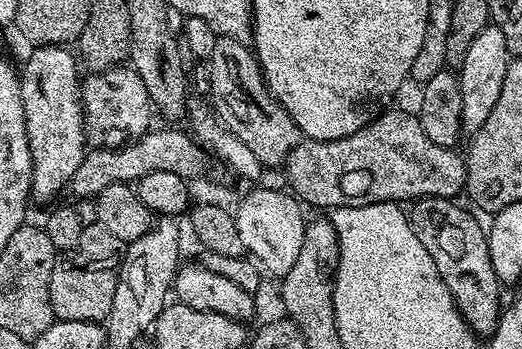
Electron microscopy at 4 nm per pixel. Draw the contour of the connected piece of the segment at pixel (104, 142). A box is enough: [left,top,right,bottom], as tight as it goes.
[81,67,153,149]

